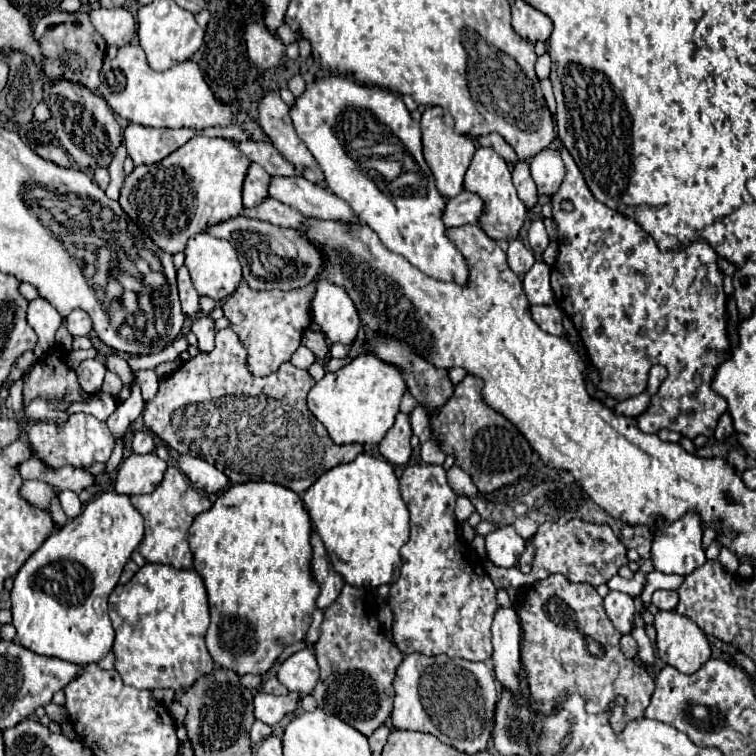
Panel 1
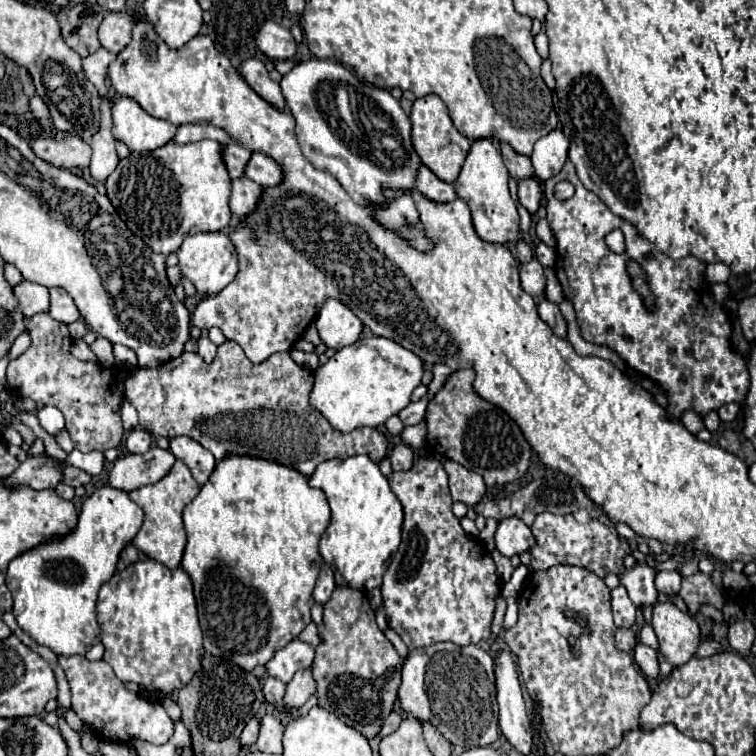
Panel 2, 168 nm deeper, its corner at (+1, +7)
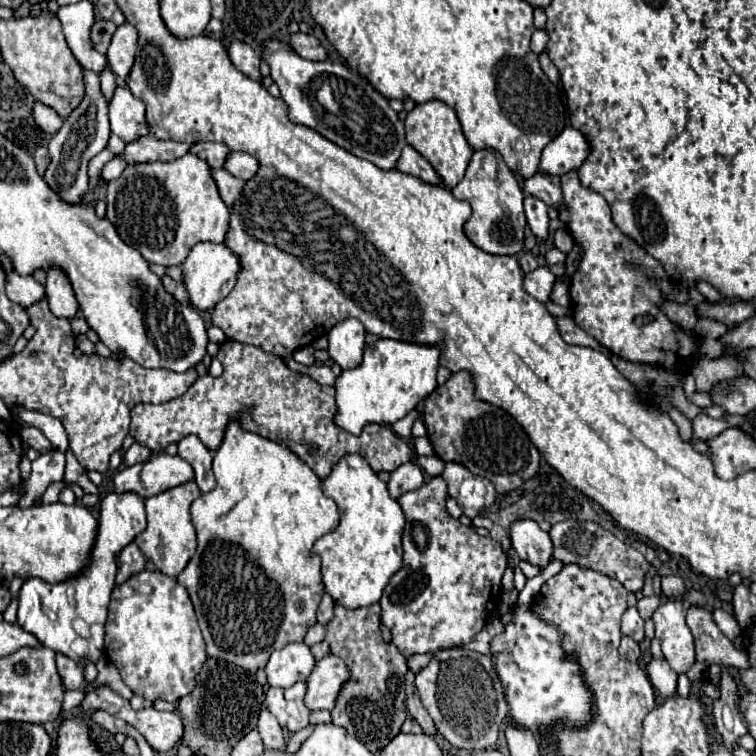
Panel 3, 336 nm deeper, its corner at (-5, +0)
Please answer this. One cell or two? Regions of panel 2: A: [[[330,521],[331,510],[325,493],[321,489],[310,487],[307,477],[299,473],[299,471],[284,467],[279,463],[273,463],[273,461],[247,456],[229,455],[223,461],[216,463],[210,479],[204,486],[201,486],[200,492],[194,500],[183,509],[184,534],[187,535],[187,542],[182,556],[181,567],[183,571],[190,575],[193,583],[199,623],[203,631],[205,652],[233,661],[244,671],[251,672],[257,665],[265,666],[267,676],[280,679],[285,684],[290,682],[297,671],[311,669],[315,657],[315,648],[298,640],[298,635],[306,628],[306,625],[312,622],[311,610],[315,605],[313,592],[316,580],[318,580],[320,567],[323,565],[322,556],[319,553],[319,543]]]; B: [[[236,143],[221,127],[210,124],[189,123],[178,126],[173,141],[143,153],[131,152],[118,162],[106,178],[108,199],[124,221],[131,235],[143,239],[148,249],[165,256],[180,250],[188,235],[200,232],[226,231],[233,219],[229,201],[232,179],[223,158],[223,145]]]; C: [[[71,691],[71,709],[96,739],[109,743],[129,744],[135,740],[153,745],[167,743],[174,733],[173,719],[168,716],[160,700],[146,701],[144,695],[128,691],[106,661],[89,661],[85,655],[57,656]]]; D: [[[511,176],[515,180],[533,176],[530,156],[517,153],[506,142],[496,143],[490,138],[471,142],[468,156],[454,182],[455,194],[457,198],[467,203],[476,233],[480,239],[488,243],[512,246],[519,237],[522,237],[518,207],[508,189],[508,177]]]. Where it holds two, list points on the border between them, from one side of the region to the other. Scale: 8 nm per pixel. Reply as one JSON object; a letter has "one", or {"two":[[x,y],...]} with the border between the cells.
{"A":{"two":[[297,638],[290,640],[280,648],[265,663],[265,666]]},"B":{"two":[[173,141],[183,143],[210,138],[217,140],[222,145]]},"C":"one","D":{"two":[[498,143],[497,147],[510,176]]}}

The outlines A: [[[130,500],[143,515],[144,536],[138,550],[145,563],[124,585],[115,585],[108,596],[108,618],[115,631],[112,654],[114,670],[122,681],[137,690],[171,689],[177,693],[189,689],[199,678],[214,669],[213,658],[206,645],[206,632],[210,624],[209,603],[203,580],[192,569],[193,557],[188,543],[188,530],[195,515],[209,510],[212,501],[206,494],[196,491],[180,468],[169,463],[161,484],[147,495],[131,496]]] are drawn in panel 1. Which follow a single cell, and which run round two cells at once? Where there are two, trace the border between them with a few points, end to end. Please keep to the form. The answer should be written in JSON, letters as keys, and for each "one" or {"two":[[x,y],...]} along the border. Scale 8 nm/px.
{"A":{"two":[[147,562],[165,563],[178,569],[191,569]]}}

